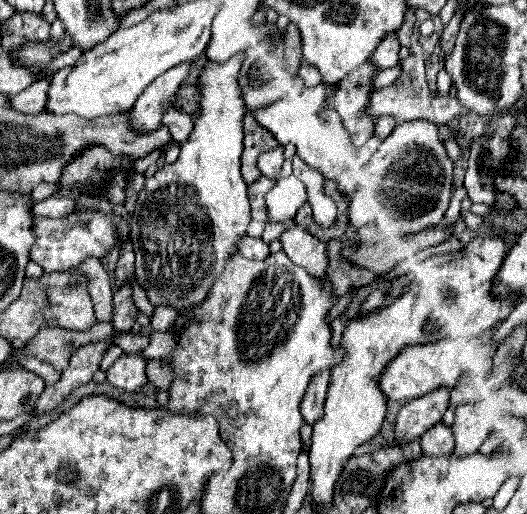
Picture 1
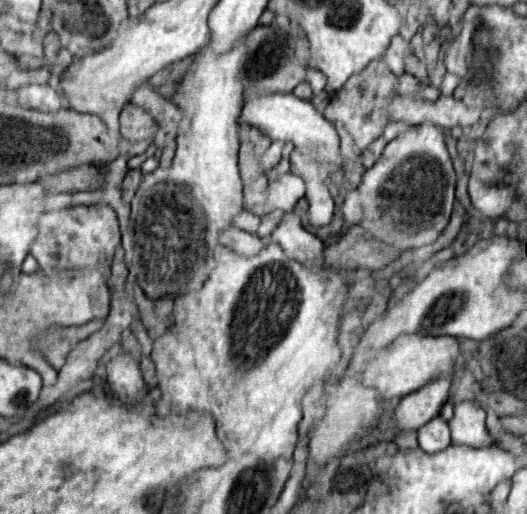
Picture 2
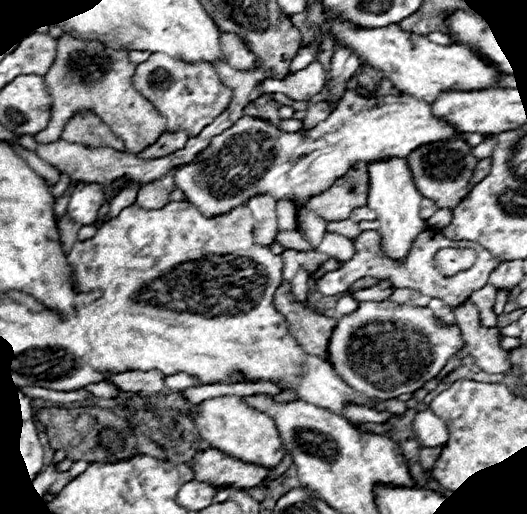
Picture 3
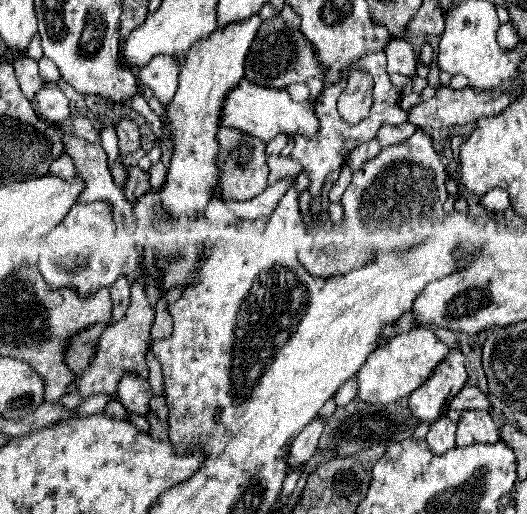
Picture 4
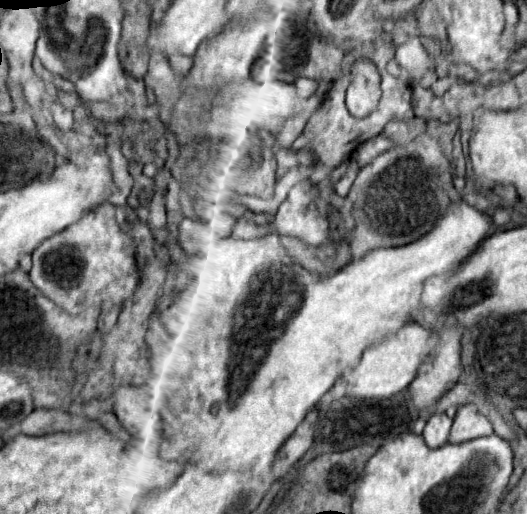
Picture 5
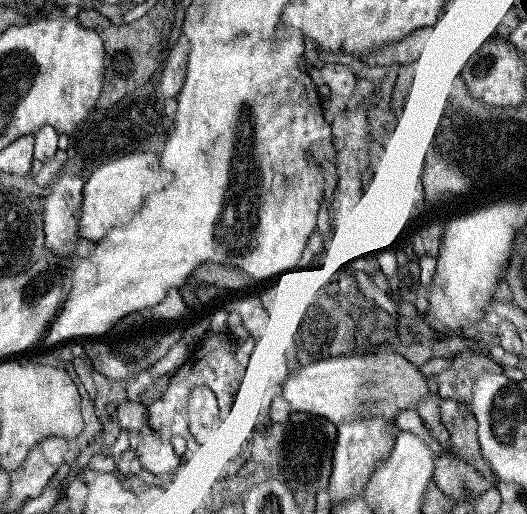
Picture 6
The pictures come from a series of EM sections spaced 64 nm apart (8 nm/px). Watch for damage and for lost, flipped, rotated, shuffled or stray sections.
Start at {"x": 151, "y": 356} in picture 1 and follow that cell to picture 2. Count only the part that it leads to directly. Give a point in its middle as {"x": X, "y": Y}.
{"x": 129, "y": 345}

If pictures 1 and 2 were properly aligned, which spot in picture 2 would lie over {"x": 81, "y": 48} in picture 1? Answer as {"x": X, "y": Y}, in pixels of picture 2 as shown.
{"x": 78, "y": 43}

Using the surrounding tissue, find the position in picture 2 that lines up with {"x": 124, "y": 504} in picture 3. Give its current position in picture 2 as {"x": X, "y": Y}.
{"x": 406, "y": 502}

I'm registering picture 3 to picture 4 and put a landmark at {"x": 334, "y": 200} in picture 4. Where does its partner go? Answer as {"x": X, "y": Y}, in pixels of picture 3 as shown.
{"x": 351, "y": 294}

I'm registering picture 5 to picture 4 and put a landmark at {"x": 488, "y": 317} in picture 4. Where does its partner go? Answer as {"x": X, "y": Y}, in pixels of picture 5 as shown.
{"x": 484, "y": 311}

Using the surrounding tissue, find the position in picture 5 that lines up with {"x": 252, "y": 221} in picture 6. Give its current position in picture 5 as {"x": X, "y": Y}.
{"x": 256, "y": 297}

